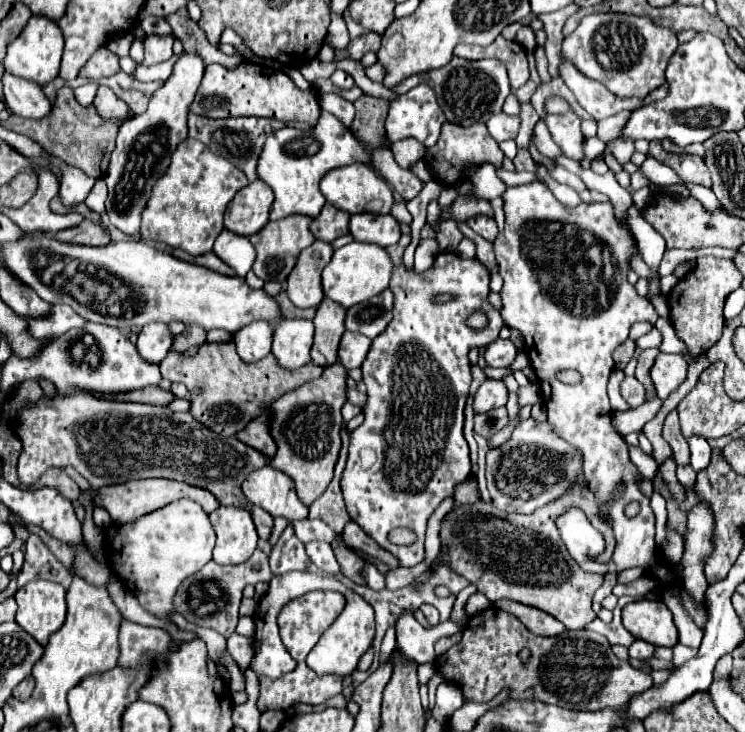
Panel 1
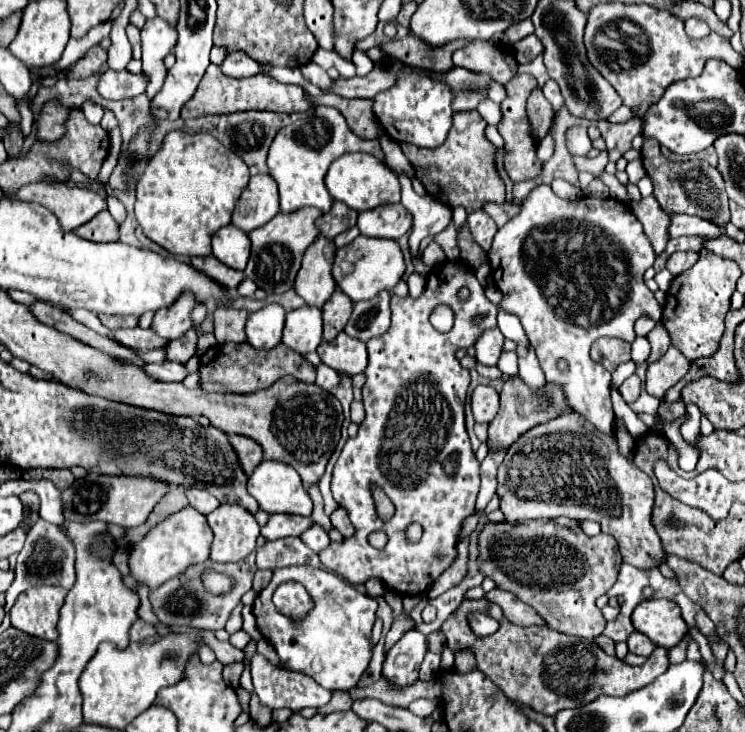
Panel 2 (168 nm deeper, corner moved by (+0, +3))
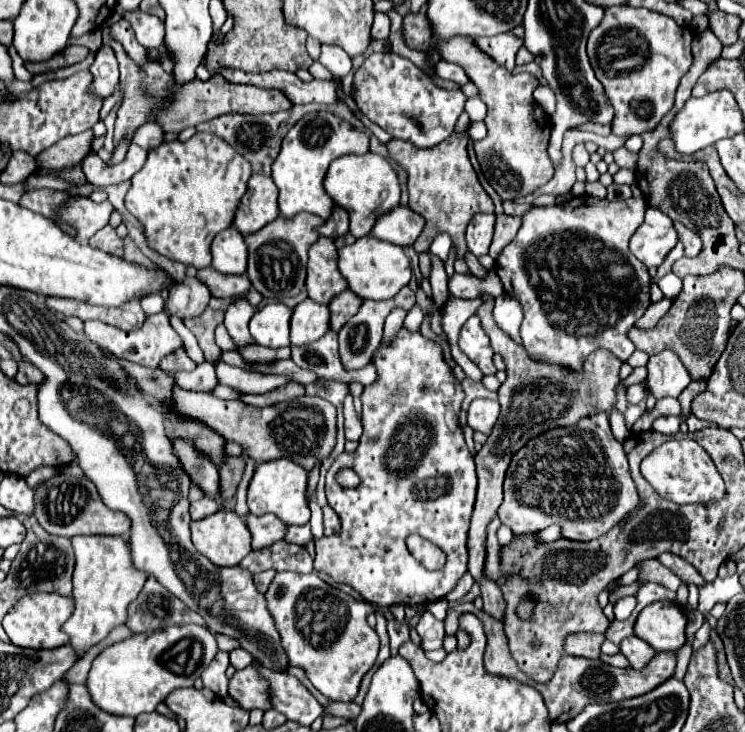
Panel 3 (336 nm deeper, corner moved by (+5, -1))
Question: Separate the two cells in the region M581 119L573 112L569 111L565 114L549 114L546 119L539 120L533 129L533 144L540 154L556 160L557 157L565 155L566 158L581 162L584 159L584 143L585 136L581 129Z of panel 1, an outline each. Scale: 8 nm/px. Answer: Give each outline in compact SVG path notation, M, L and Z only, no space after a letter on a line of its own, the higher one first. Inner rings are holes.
M573 112L565 114L549 114L544 122L553 137L553 141L561 148L566 158L581 162L584 159L585 136L581 129L581 119Z
M543 120L537 121L533 129L533 144L535 144L540 154L549 157L551 160L556 160L557 157L563 155L563 152L557 143L553 141L546 125Z

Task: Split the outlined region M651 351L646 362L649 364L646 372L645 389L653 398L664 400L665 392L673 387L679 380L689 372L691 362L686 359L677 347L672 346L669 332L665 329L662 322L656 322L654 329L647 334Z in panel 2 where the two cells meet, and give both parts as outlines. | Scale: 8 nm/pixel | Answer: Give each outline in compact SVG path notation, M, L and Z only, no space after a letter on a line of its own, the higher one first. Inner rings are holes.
M656 322L654 329L647 334L647 339L651 346L649 357L646 359L648 364L660 359L667 352L668 347L672 346L669 332L667 332L662 322Z
M668 347L667 352L647 368L644 385L647 393L663 401L665 392L689 372L690 366L691 362L677 347Z

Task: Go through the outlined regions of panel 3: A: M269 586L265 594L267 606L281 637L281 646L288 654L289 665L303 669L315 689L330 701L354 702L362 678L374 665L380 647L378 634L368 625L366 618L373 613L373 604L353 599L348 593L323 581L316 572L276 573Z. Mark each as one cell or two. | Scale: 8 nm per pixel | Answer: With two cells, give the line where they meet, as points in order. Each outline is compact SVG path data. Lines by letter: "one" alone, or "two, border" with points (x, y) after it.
A: one

